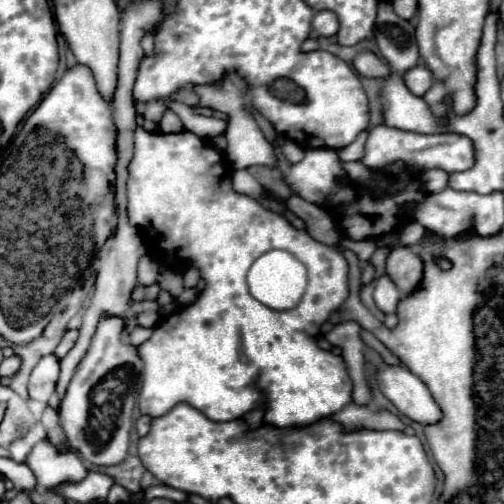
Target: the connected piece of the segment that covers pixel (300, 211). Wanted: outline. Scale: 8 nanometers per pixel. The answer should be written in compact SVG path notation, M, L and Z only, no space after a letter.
M293 194L293 196L285 202L285 206L287 206L295 216L299 216L299 218L307 224L307 232L309 232L315 240L319 240L319 242L323 242L323 244L331 244L331 246L339 244L341 234L339 234L339 230L337 230L337 222L335 222L335 218L333 218L325 208L315 206L315 204L311 204L311 202L299 198L297 194Z

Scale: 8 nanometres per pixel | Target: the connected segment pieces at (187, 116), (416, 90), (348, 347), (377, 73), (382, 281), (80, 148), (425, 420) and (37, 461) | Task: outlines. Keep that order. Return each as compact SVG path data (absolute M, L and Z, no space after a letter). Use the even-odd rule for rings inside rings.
M165 98L163 104L167 108L171 108L183 122L183 126L193 132L193 134L199 134L199 138L203 140L211 140L219 134L223 134L227 130L227 120L219 120L219 118L205 118L205 116L197 116L193 112L193 108L181 104L181 102L175 102L171 98Z
M417 64L403 74L403 82L415 96L423 96L433 86L433 72L425 64Z
M343 322L333 326L331 332L325 334L327 342L333 346L339 346L343 350L343 360L349 372L349 378L353 380L353 402L355 404L367 404L371 394L369 394L369 386L365 382L365 372L363 372L363 340L359 336L361 326L357 322Z
M363 52L355 58L355 70L365 76L365 78L389 78L391 76L391 68L381 62L375 54L369 54L369 52Z
M381 276L375 280L375 292L373 292L373 300L377 304L377 308L383 314L393 314L397 308L397 302L401 300L401 290L391 282L391 278Z
M75 64L65 70L63 78L47 92L41 104L27 116L25 128L45 126L53 134L61 134L65 144L85 166L111 166L117 160L115 154L115 124L113 114L95 86L91 70L83 64Z
M385 366L377 370L381 392L409 420L421 426L433 426L443 418L439 404L431 398L427 386L403 366Z
M47 438L33 446L27 456L27 464L33 470L37 482L49 490L61 482L79 482L87 476L87 468L79 454L73 450L61 452Z

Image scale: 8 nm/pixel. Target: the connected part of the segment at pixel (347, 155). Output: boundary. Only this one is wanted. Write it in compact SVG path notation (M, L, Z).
M359 134L359 138L351 146L347 146L347 148L343 148L343 150L337 152L339 158L343 162L357 162L357 160L361 160L363 158L363 150L365 150L365 140L367 140L367 136Z

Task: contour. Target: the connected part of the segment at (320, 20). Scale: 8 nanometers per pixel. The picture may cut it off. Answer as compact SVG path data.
M331 10L317 12L313 18L313 28L323 36L335 36L339 32L339 18L335 18L335 12Z

